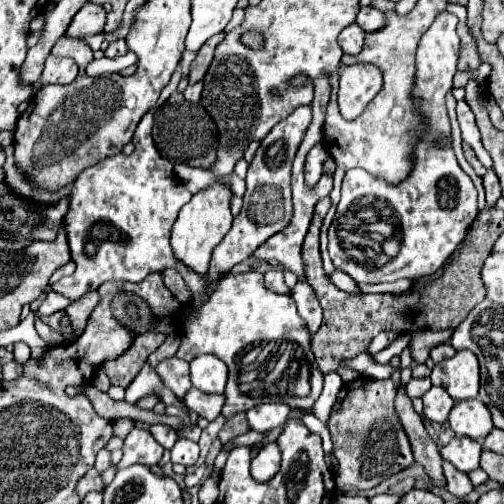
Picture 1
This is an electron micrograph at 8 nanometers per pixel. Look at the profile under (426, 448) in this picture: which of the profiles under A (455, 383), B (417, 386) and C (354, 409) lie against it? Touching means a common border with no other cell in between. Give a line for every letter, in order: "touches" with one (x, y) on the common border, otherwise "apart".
A: apart
B: touches (406, 393)
C: touches (402, 425)

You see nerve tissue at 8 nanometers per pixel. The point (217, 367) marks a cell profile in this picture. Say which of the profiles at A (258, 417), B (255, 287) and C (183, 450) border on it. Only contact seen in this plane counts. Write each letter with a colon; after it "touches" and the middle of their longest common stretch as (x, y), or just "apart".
A: apart
B: touches (218, 358)
C: apart

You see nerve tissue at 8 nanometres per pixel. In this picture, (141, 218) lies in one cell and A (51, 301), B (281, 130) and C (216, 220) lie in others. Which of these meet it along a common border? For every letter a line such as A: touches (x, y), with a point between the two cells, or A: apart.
A: touches (62, 294)
B: touches (204, 288)
C: touches (172, 248)

